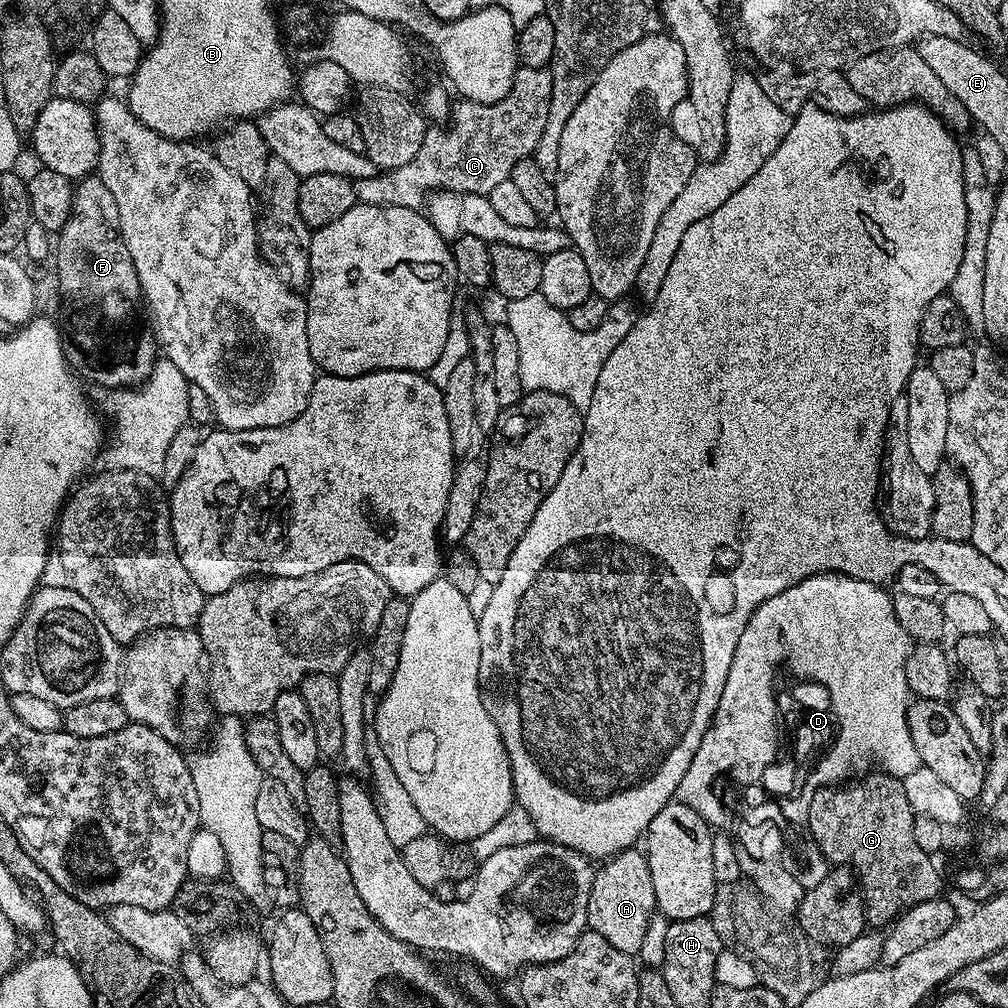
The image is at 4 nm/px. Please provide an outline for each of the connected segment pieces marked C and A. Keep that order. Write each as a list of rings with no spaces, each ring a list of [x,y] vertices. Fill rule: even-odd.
[[[520,66],[516,70],[514,86],[506,98],[493,104],[457,99],[451,105],[448,133],[444,136],[444,164],[413,162],[362,178],[355,181],[357,201],[370,206],[419,209],[437,190],[469,192],[479,196],[494,190],[498,182],[509,179],[518,162],[529,159],[535,153],[538,138],[542,138],[542,130],[546,130],[551,89],[552,74],[548,68]]]
[[[633,846],[617,856],[609,856],[595,869],[588,903],[588,928],[602,934],[610,946],[631,957],[642,950],[646,926],[650,926],[650,918],[658,912],[654,882],[650,879],[650,862],[647,855],[638,849]]]

